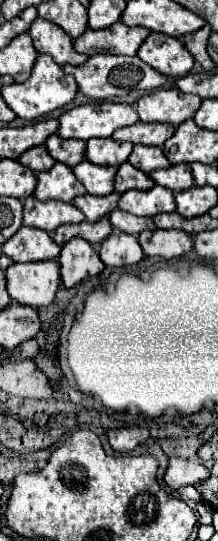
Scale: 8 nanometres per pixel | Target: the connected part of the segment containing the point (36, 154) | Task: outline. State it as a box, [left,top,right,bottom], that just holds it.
[18,145,54,173]

